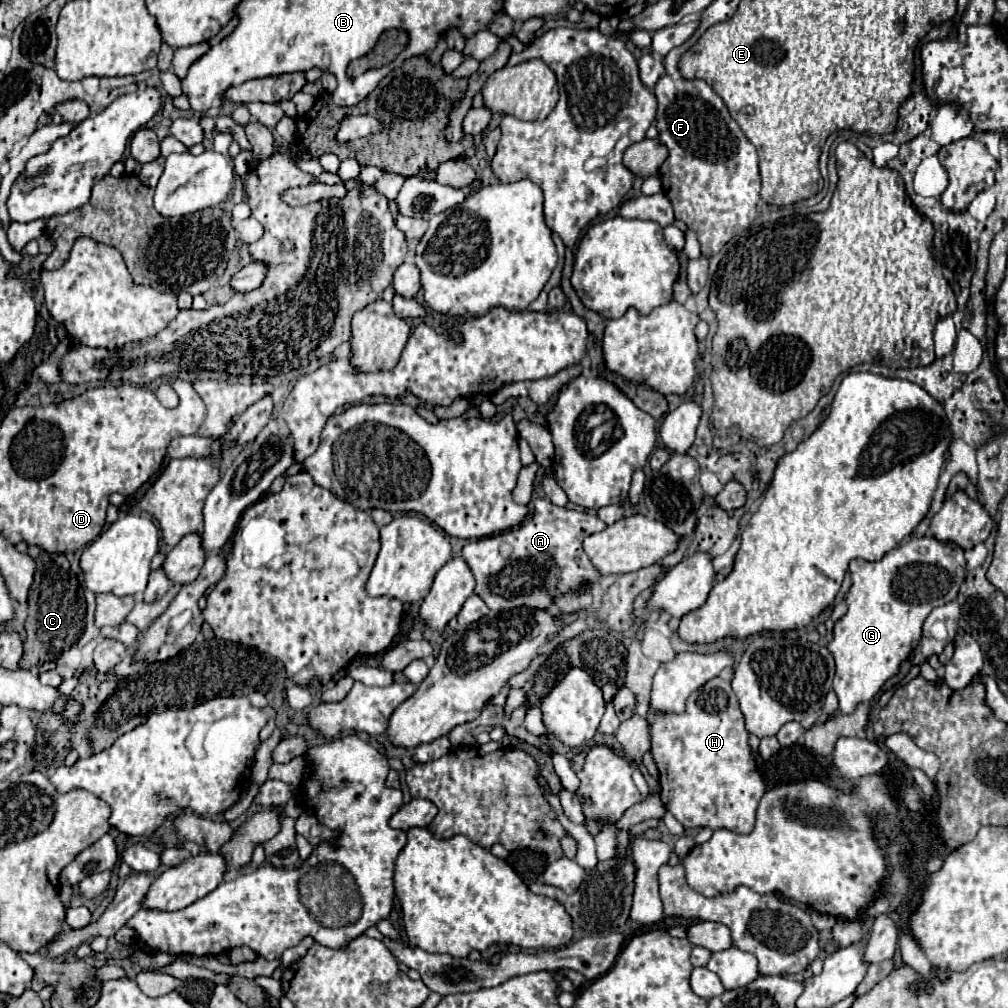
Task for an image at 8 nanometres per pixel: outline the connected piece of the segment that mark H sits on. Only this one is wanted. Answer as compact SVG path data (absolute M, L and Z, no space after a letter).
M712 678L700 690L692 692L684 714L660 714L660 718L650 718L650 736L650 752L660 772L660 798L666 810L684 828L728 828L738 834L752 832L756 808L766 792L766 786L756 770L756 762L748 746L748 732L744 728L744 714L740 712L740 704L728 680Z

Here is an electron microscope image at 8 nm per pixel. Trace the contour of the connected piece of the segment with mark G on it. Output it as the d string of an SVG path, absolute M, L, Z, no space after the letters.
M934 536L910 538L906 546L894 548L884 554L882 560L852 560L850 562L852 588L846 594L848 612L834 626L834 638L828 644L830 654L836 662L836 674L832 680L832 688L840 700L840 714L852 714L860 702L876 700L882 686L888 678L896 676L900 664L910 656L916 648L916 642L922 634L922 622L926 616L946 602L952 602L958 596L958 590L966 578L966 560L964 550L956 544L942 544Z

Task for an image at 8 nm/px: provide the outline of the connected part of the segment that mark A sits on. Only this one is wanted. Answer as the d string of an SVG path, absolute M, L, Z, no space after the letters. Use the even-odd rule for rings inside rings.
M538 498L534 512L530 512L520 526L468 542L462 548L462 558L476 578L474 594L494 612L512 610L516 606L548 608L554 596L602 578L588 560L582 540L604 528L606 524L596 514L560 508L546 498ZM502 546L510 546L510 556L502 556Z

